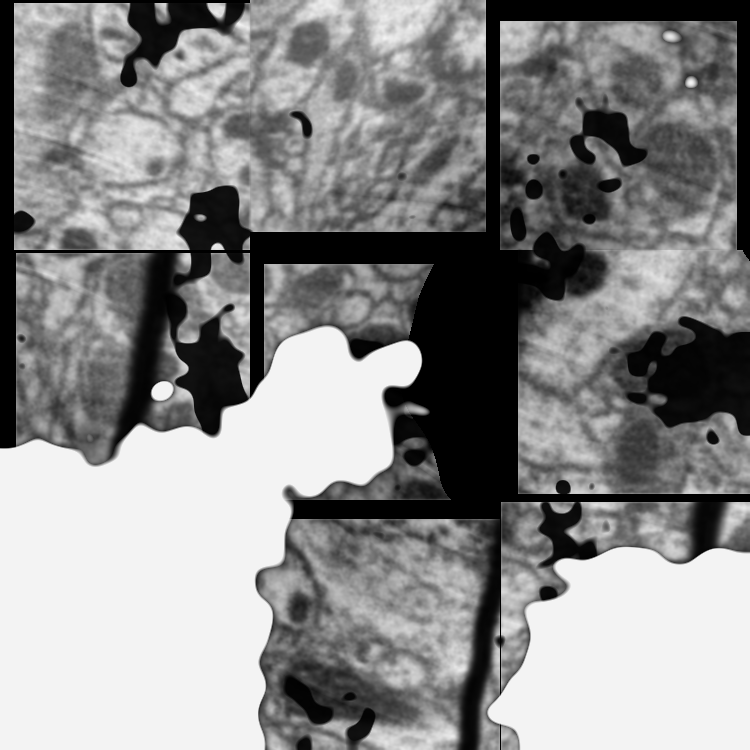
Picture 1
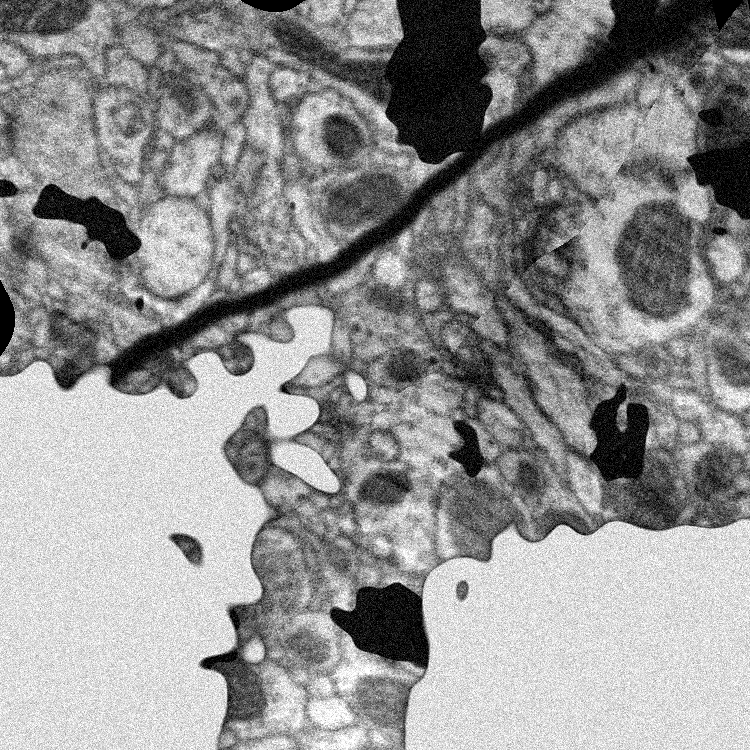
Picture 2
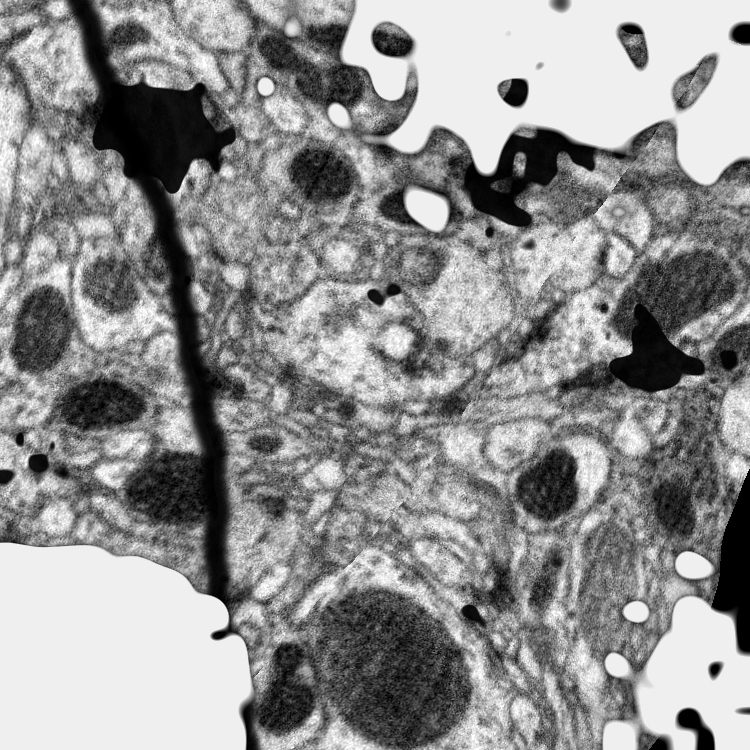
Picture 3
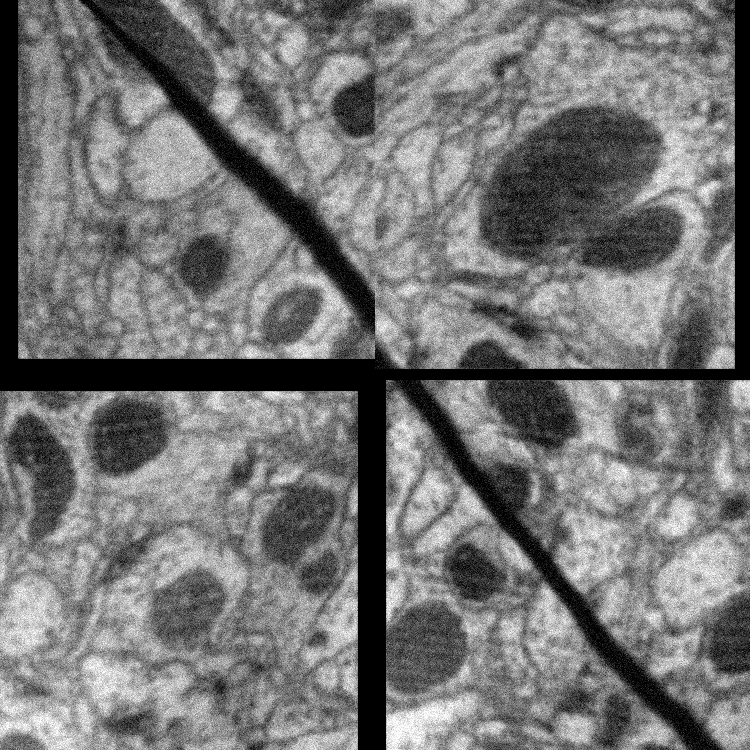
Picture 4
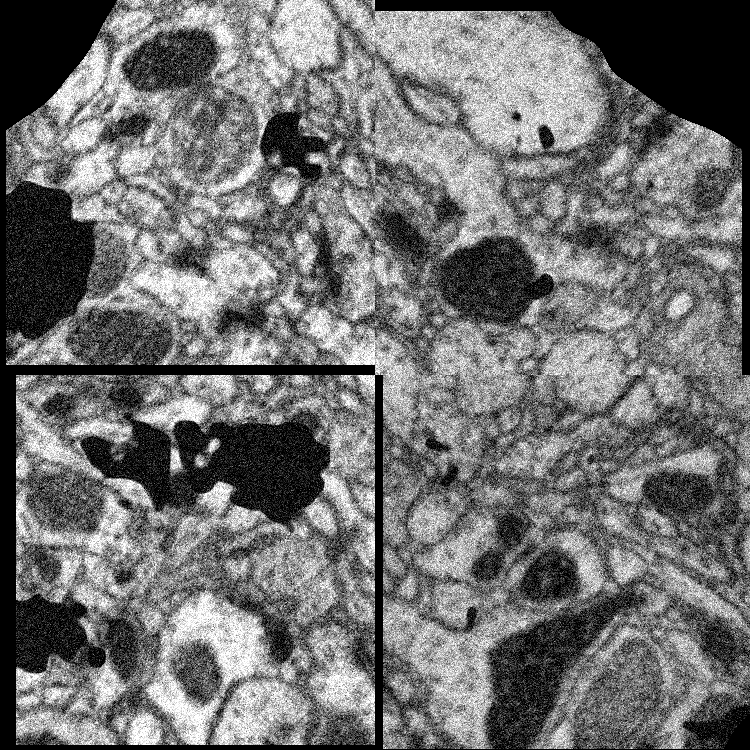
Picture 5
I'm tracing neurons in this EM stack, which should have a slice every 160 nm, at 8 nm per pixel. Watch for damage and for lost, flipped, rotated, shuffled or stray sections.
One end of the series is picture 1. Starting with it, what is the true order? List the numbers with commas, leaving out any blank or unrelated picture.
1, 2, 5, 3, 4

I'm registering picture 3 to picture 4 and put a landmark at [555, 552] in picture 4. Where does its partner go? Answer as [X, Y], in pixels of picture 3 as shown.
[100, 534]

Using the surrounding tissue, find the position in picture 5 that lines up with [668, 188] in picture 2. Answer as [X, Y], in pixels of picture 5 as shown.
[227, 719]

